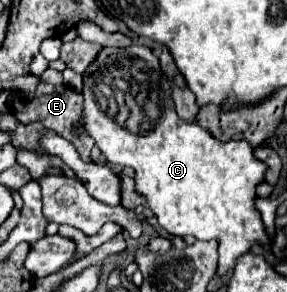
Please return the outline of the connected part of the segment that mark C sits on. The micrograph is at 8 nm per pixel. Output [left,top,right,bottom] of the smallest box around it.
[72,44,268,276]

